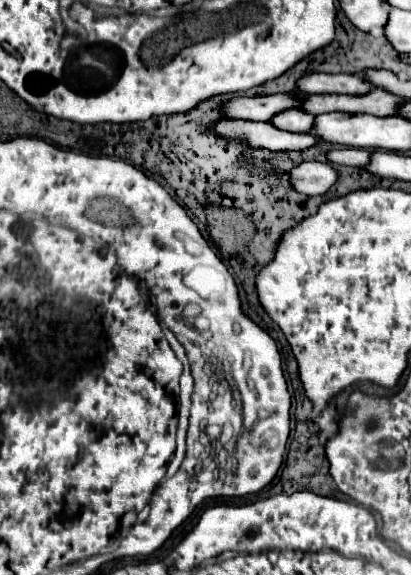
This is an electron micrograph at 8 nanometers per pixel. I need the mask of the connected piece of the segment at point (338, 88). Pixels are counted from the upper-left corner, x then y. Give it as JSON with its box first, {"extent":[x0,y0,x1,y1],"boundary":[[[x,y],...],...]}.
{"extent":[298,74,372,96],"boundary":[[[308,74],[298,80],[298,88],[304,94],[364,96],[372,90],[372,84],[360,76],[350,74]]]}

